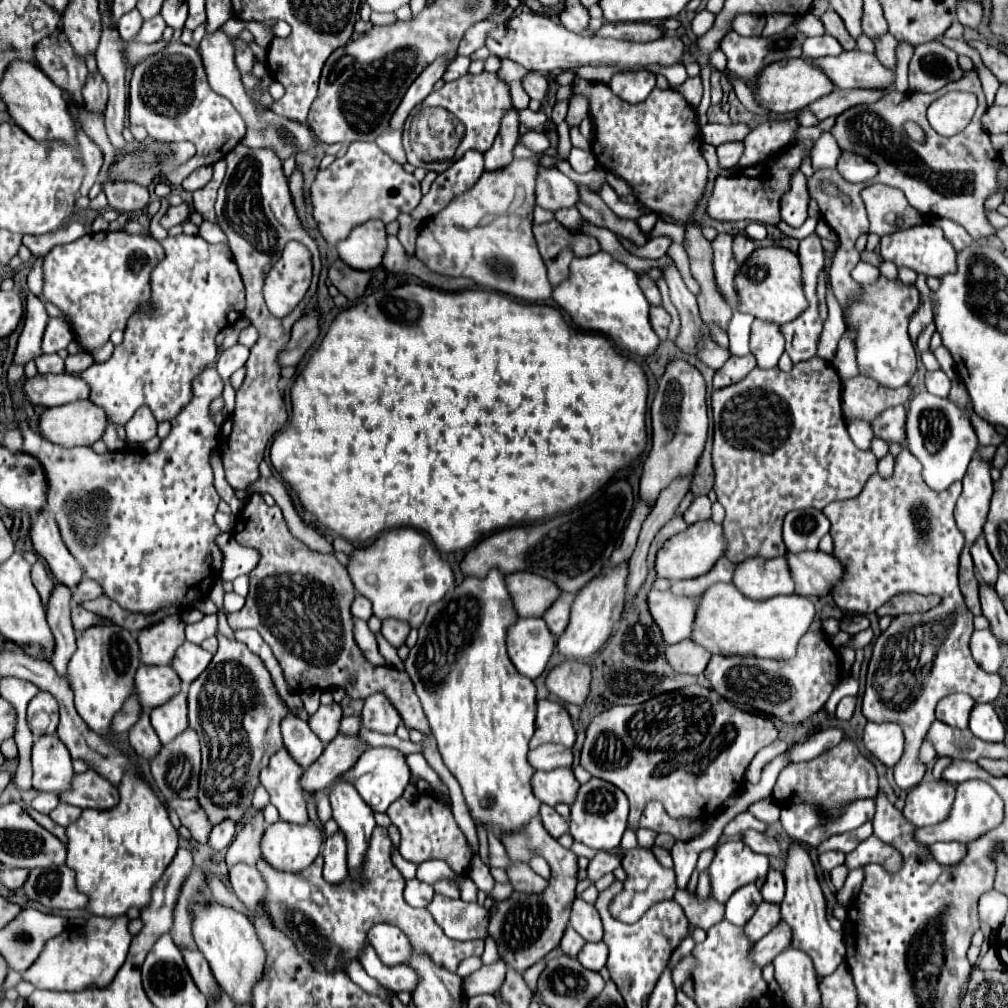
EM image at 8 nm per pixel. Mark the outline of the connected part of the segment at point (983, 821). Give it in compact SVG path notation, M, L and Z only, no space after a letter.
M967 780L957 786L955 802L949 812L949 816L935 824L935 826L925 826L917 830L917 840L923 844L935 844L935 842L945 842L945 840L957 840L961 844L977 840L981 834L993 830L999 826L1003 820L1003 800L1001 796L983 780Z

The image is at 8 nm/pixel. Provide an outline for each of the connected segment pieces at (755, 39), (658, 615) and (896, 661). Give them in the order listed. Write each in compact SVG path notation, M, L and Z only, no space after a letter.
M795 20L791 26L785 28L783 34L775 34L775 36L771 36L771 38L759 38L759 36L747 36L747 38L745 38L745 36L739 36L737 32L731 32L731 34L727 34L727 36L723 38L721 50L723 50L725 56L727 56L727 68L729 68L733 74L737 74L739 78L743 78L749 88L753 88L755 74L757 74L763 66L767 66L767 64L771 64L771 62L777 62L777 60L781 60L781 58L803 56L801 46L803 46L805 38L807 38L807 36L797 30L797 20Z
M651 590L647 594L647 606L653 622L659 626L663 634L665 644L677 644L691 636L697 600L677 598L669 592Z
M901 450L893 478L883 480L873 474L857 498L833 502L823 510L831 522L829 534L835 546L831 556L843 566L843 578L831 592L839 608L869 614L895 594L913 590L943 598L937 608L925 614L895 616L891 626L875 640L867 670L863 696L865 718L873 722L895 722L905 734L905 754L893 768L895 784L901 790L915 788L925 776L925 766L917 762L917 754L925 730L935 720L937 702L955 692L965 692L975 702L993 702L1003 686L1001 676L981 670L969 650L969 638L975 630L973 614L967 610L957 584L957 564L965 544L953 518L959 494L961 482L955 482L943 492L931 490L921 478L921 462L909 450Z

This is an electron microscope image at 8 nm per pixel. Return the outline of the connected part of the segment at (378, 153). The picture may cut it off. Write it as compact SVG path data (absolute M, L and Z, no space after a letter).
M351 142L343 158L337 158L329 168L317 172L309 198L319 232L331 246L335 246L345 240L355 226L371 218L389 224L401 212L411 212L421 200L421 188L419 180L405 172L401 164L393 162L375 142Z

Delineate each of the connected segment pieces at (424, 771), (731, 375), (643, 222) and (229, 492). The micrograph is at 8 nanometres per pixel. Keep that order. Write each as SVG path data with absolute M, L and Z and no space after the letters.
M415 752L415 754L407 754L407 764L411 768L411 772L417 776L417 778L425 778L433 790L441 790L445 796L449 796L449 790L447 786L441 782L441 778L437 776L437 772L427 764L427 760L423 758L423 754Z
M747 354L747 356L731 356L715 372L713 386L715 388L721 388L721 386L729 386L733 382L739 382L739 378L745 378L753 368L755 368L755 356L753 354Z
M651 212L651 214L643 214L643 216L639 216L635 222L637 222L639 230L649 238L649 234L651 234L655 222L657 222L657 214L655 214L655 212Z
M213 456L211 458L211 466L213 466L213 472L215 472L215 488L219 492L219 496L231 506L231 512L233 514L239 514L243 502L235 498L233 494L233 488L225 482L225 474L223 474L223 466L221 466L221 456Z

